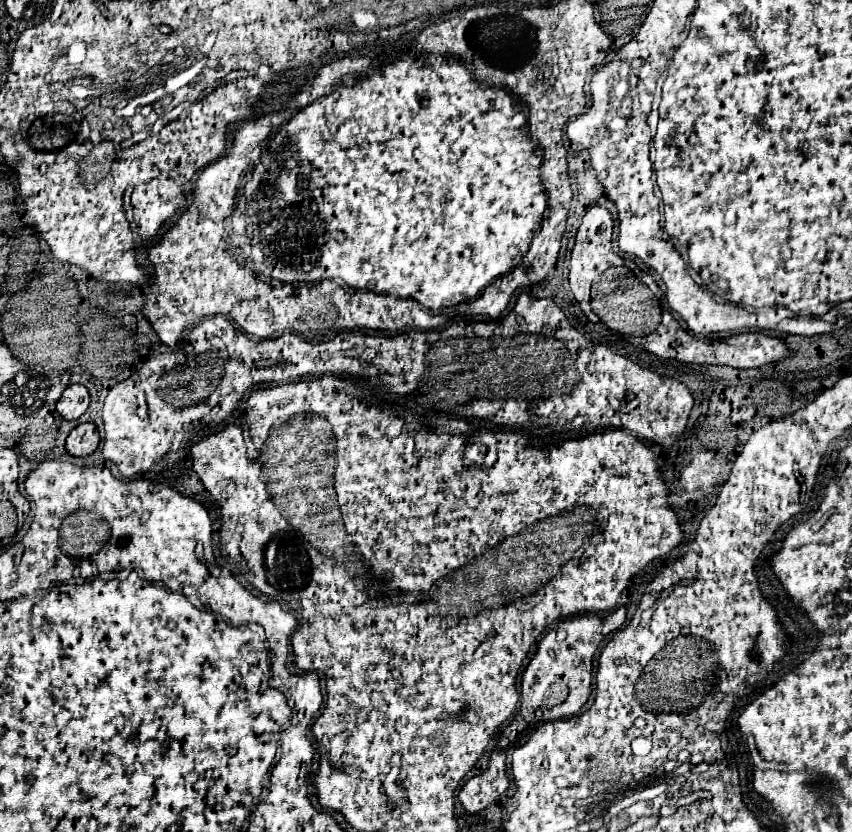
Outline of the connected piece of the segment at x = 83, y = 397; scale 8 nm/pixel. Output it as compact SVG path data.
M70 385L58 399L56 411L68 421L76 421L88 409L88 405L90 405L88 389L84 385Z

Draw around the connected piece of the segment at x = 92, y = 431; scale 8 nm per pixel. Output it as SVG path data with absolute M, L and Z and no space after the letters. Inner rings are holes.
M80 423L66 439L66 451L74 457L88 457L98 447L98 429L94 423Z

